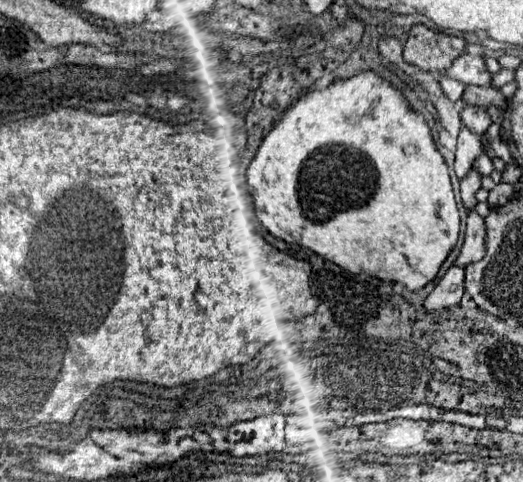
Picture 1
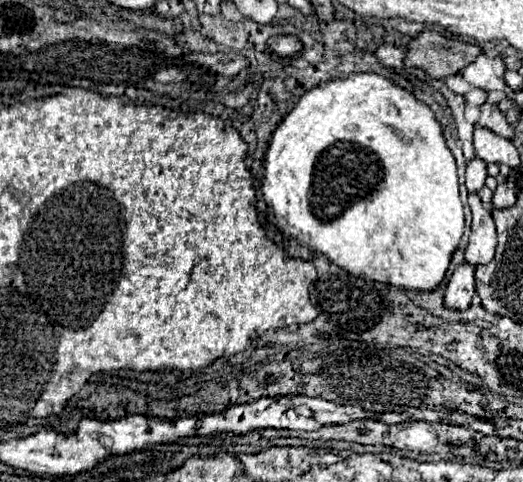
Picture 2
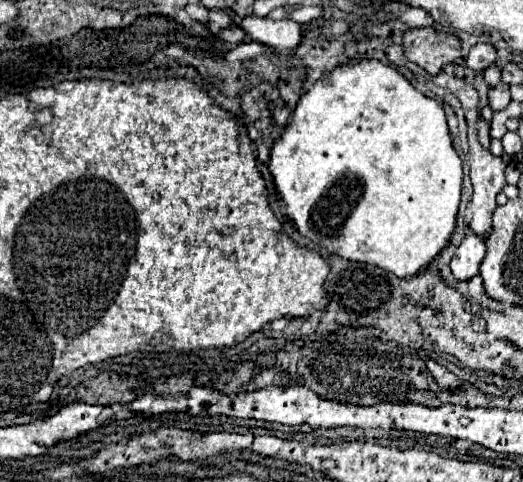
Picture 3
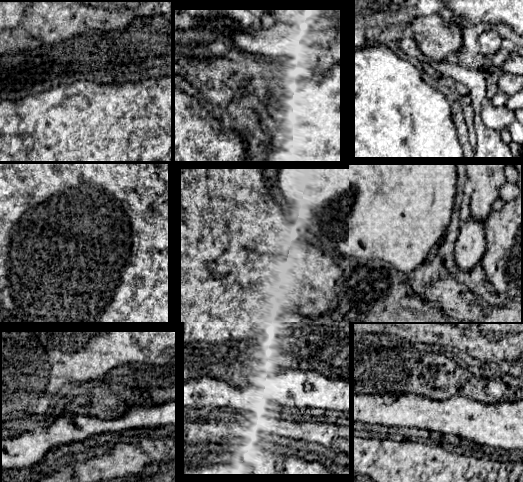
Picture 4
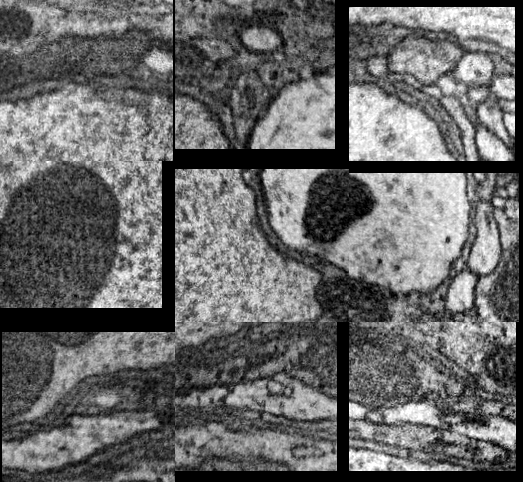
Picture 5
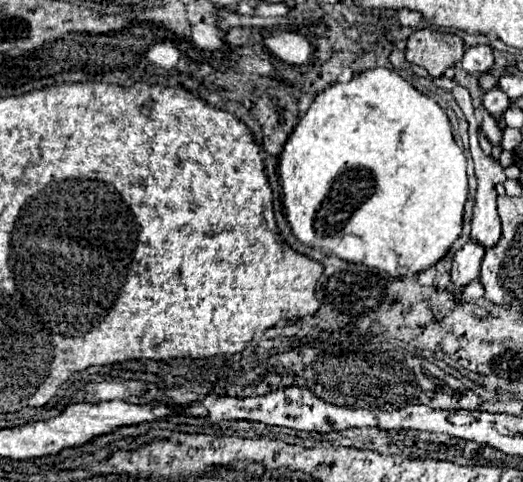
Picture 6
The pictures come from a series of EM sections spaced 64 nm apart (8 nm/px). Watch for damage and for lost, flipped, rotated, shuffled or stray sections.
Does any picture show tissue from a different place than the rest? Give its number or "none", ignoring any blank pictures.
none

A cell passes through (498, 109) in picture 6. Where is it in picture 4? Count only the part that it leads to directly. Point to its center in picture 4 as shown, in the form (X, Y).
(510, 83)

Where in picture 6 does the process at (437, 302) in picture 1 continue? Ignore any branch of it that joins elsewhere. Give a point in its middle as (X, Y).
(466, 263)

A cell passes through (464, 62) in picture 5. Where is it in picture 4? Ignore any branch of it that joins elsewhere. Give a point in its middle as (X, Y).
(490, 42)

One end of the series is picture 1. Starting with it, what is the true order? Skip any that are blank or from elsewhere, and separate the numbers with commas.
1, 2, 5, 6, 3, 4

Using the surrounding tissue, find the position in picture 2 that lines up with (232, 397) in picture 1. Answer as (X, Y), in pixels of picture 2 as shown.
(231, 387)

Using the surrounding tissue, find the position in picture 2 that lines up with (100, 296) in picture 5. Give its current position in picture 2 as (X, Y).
(115, 306)

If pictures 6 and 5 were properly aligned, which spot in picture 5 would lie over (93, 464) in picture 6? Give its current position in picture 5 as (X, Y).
(89, 470)

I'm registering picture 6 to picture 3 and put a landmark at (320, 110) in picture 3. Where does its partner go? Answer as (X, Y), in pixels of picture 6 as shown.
(330, 116)

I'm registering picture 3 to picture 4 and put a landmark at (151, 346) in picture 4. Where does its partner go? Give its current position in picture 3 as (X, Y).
(151, 331)

